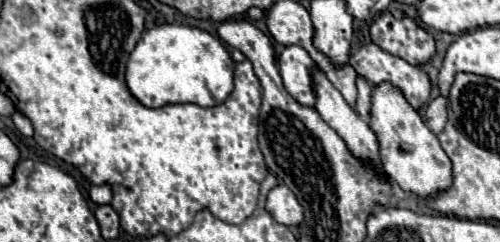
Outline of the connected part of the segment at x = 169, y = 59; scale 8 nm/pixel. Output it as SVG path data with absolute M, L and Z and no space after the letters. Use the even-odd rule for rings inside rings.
M166 23L148 29L126 65L128 89L146 107L162 107L168 103L214 107L232 93L232 79L234 61L222 41L208 31L188 25Z

